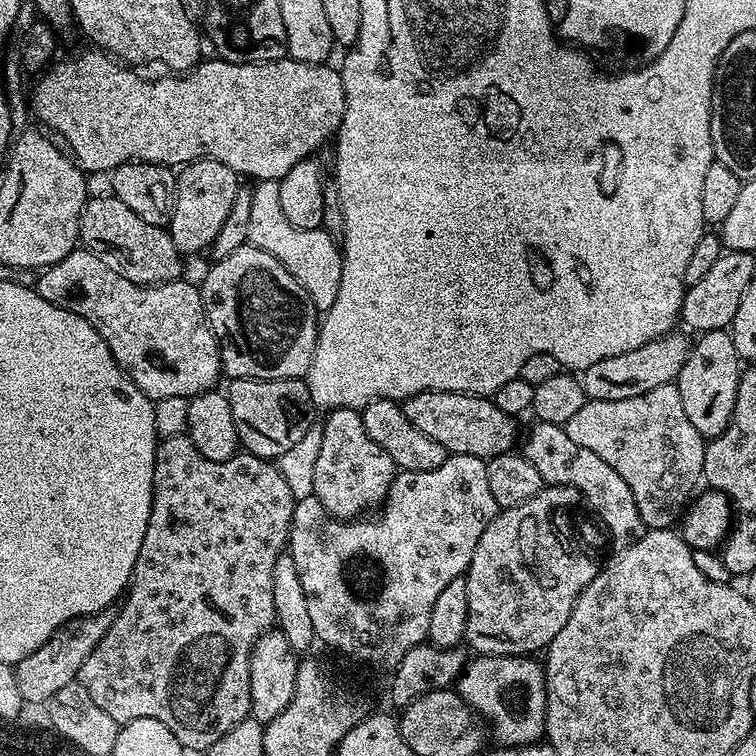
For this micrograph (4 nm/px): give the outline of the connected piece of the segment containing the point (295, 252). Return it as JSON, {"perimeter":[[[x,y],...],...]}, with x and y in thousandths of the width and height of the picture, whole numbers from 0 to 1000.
{"perimeter":[[[345,238],[333,249],[328,321],[361,336],[406,384],[419,411],[434,411],[447,389],[451,372],[454,335],[448,321],[426,302],[393,303],[377,288],[370,274],[368,238]]]}

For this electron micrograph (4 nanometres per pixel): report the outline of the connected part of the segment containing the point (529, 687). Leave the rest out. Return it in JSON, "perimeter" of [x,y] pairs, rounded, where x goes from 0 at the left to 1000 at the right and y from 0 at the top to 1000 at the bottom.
{"perimeter":[[[631,866],[624,872],[615,877],[601,910],[648,964],[649,978],[652,974],[655,983],[668,989],[688,989],[692,984],[710,983],[721,972],[722,955],[722,897],[718,877],[702,866]]]}

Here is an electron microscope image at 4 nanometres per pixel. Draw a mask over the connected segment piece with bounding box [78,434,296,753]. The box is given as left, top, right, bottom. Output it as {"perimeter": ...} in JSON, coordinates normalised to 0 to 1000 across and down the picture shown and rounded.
{"perimeter":[[[247,574],[212,582],[206,589],[204,606],[204,632],[201,634],[201,673],[198,690],[193,690],[193,712],[188,712],[188,722],[183,728],[183,738],[177,743],[175,766],[167,779],[167,787],[157,800],[151,823],[140,839],[135,839],[135,849],[119,860],[119,870],[108,876],[103,896],[108,907],[119,917],[124,927],[151,955],[160,960],[177,955],[177,950],[209,950],[230,966],[230,976],[245,992],[254,989],[269,996],[294,971],[310,966],[315,955],[329,951],[331,934],[331,865],[339,845],[348,836],[356,835],[365,824],[362,812],[362,743],[377,734],[381,717],[381,702],[386,694],[386,676],[392,668],[390,659],[384,653],[384,643],[378,643],[378,632],[365,619],[360,608],[348,608],[344,603],[319,597],[294,611],[283,611],[272,606],[257,590]]]}

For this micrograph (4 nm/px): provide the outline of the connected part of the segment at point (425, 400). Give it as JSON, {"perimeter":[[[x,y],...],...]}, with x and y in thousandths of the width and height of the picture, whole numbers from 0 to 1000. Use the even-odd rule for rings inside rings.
{"perimeter":[[[608,517],[560,519],[533,530],[532,538],[546,563],[558,569],[558,574],[569,574],[574,585],[585,585],[587,594],[599,603],[626,603],[644,611],[684,591],[684,552],[669,548],[669,542],[659,542],[655,528],[611,521]]]}

